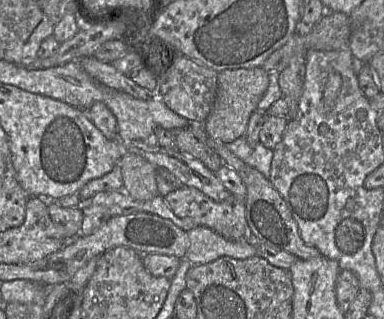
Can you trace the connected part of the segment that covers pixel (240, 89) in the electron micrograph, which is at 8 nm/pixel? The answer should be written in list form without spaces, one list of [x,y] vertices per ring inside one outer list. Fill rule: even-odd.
[[[261,67],[229,69],[219,72],[214,105],[203,124],[208,137],[223,145],[241,138],[246,132],[251,114],[257,109],[268,85],[268,72]]]

